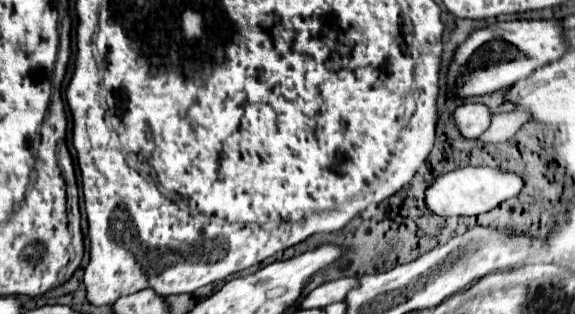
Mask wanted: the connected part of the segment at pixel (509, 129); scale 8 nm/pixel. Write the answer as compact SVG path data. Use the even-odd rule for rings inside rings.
M514 109L514 111L508 111L508 113L498 113L498 115L492 115L492 121L490 121L490 127L478 137L480 141L484 143L504 143L508 141L522 123L528 121L528 113L526 111L520 111L520 109Z

